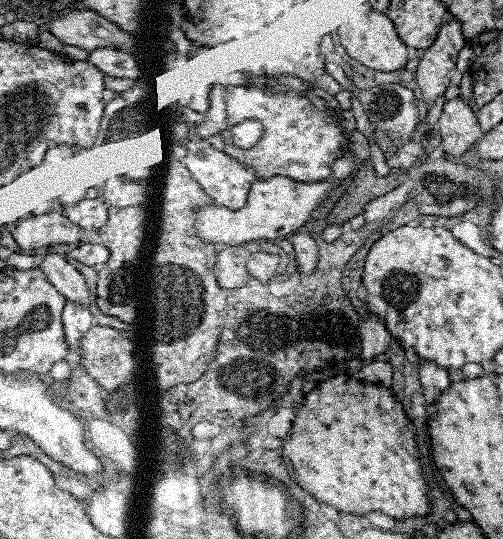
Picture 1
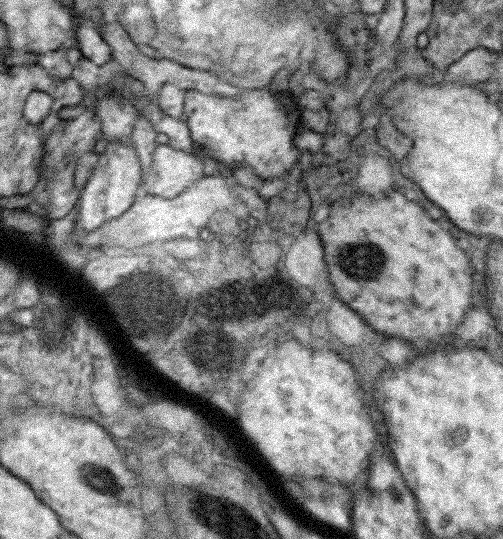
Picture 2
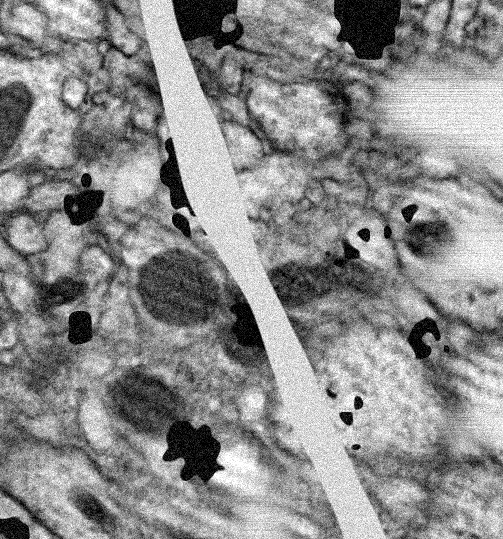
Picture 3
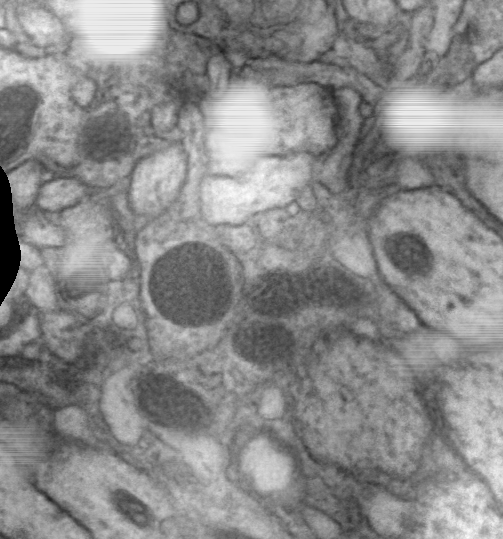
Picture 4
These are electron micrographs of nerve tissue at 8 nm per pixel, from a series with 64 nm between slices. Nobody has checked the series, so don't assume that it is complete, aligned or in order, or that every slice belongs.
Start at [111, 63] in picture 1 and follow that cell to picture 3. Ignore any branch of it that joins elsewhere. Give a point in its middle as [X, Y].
[86, 54]

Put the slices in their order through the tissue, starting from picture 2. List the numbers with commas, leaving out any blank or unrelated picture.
2, 3, 4, 1

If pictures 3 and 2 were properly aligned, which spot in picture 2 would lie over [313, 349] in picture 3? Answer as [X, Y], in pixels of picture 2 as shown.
[251, 372]

